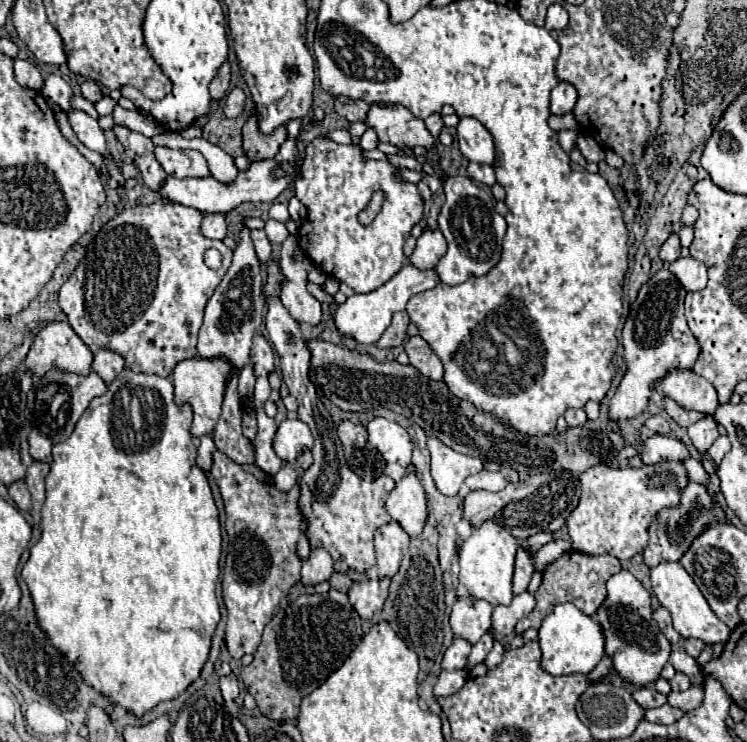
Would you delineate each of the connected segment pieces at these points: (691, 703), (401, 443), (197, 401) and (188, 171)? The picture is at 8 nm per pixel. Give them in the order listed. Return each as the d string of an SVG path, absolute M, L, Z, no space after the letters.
M691 684L685 692L671 692L669 694L669 704L681 708L683 712L689 712L697 708L703 700L703 684Z
M373 418L367 424L369 432L369 444L381 452L385 462L395 462L403 468L411 464L411 452L413 452L413 442L409 432L387 418Z
M215 356L213 360L191 358L191 360L183 360L175 366L175 370L173 370L175 400L189 402L193 406L193 426L191 426L193 436L201 438L201 436L213 432L213 428L221 416L221 402L223 402L223 394L225 394L229 376L233 376L233 364L229 364L229 360L225 360L225 356Z
M155 148L155 156L163 170L175 178L205 178L209 176L207 160L197 150L169 150Z

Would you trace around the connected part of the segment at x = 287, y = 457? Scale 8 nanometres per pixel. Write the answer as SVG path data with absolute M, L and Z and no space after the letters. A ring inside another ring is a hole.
M301 420L281 422L273 442L273 448L281 460L293 462L305 448L311 448L311 446L313 446L313 436L305 422Z

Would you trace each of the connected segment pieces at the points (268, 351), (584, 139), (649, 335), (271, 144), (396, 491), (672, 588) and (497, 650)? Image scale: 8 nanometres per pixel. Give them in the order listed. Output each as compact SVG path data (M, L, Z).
M257 332L257 336L253 336L251 360L253 360L255 376L263 376L265 372L273 372L275 370L273 348L271 348L271 344L267 342L267 338L261 332Z
M579 134L577 138L577 148L581 150L581 154L585 156L587 162L599 162L605 158L605 150L591 138L585 134Z
M661 268L655 276L649 278L649 282L641 286L623 326L627 374L623 376L615 396L611 398L609 416L615 422L633 418L647 408L647 400L655 380L663 378L673 368L691 368L695 364L701 348L697 344L697 338L689 330L683 314L685 296L685 288L667 268Z
M256 115L249 116L243 126L243 148L247 158L253 160L265 160L273 158L281 144L287 140L287 128L275 128L271 134L259 132L259 124Z
M407 472L387 496L385 508L393 520L401 524L401 528L409 536L419 536L423 524L427 520L427 500L425 490L415 476L415 472Z
M661 562L655 568L651 568L651 584L653 584L653 592L659 604L671 612L673 628L683 638L697 638L705 644L725 642L729 638L731 630L713 614L701 590L693 582L693 578L687 574L687 570L681 566L681 562Z
M495 642L495 646L493 646L493 650L487 654L487 658L485 658L485 666L487 668L495 668L499 662L501 662L501 658L503 658L503 646L499 644L499 642Z

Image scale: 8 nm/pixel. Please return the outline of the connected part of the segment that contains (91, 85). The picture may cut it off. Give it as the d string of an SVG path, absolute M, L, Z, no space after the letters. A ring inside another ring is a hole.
M87 80L87 82L83 82L81 84L81 94L89 100L89 102L99 102L101 98L103 98L103 92L101 92L101 88L93 82L93 80Z

